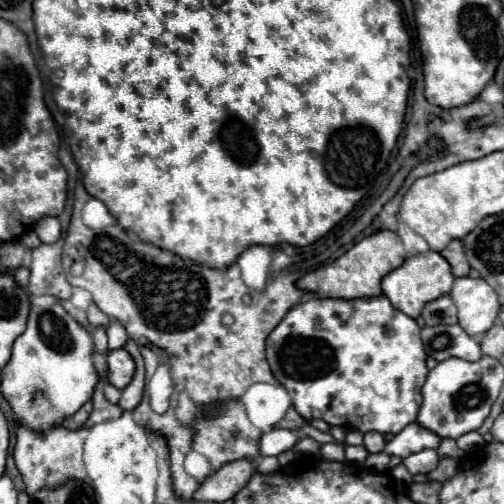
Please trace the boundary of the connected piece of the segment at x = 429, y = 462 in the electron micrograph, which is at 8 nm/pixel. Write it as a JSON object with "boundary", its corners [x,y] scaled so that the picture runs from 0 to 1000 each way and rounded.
{"boundary":[[[841,891],[841,895],[833,895],[833,899],[821,899],[821,903],[806,907],[806,911],[802,911],[802,923],[810,927],[810,935],[813,935],[817,942],[825,942],[825,938],[853,938],[853,935],[861,935],[865,923],[869,923],[869,915],[873,915],[869,895],[861,895],[861,891]]]}

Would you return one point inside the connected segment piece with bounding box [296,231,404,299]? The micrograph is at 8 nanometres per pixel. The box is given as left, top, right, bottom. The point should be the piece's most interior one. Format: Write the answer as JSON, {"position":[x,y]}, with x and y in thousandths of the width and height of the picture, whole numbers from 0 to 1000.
{"position":[710,542]}

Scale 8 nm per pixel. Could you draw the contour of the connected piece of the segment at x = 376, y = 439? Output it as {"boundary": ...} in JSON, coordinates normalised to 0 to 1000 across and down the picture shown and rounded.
{"boundary":[[[730,855],[722,859],[722,887],[734,895],[734,899],[754,899],[766,883],[766,871],[758,859],[746,859],[746,855]]]}

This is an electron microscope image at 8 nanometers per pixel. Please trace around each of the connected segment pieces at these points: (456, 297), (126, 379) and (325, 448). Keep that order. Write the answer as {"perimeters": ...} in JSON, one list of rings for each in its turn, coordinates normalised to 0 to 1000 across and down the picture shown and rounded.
{"perimeters":[[[[952,550],[901,554],[893,589],[909,609],[909,645],[933,665],[960,665],[988,629],[992,601],[984,577]]],[[[226,692],[214,700],[214,752],[230,772],[246,772],[266,748],[266,712],[246,692]]],[[[643,879],[635,891],[635,903],[651,915],[687,915],[683,883],[675,883],[675,879]]]]}

